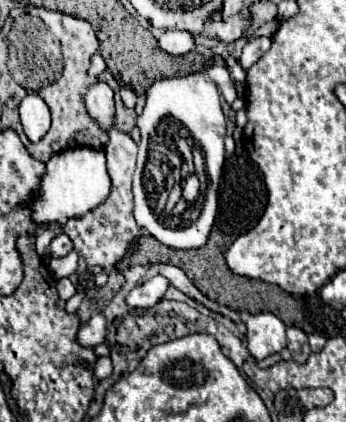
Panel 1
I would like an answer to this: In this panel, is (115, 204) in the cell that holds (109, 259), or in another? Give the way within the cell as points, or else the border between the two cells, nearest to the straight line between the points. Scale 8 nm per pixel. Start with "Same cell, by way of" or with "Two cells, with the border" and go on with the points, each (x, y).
Same cell, by way of (119, 230)

